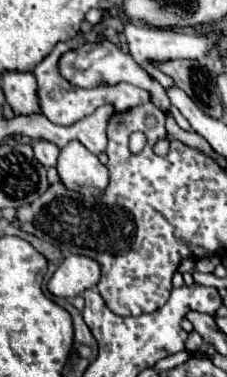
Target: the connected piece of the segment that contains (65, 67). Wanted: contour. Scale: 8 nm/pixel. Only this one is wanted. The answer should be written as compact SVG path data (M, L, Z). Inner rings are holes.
M100 39L100 41L92 41L92 43L84 43L78 49L70 49L68 53L62 55L60 63L60 75L70 81L76 87L86 87L86 89L94 89L96 85L118 85L120 81L132 83L136 87L142 87L144 91L150 93L150 101L160 109L160 111L170 111L172 103L166 95L166 89L146 73L146 69L142 65L138 65L130 53L124 53L118 45L114 45L108 39Z

